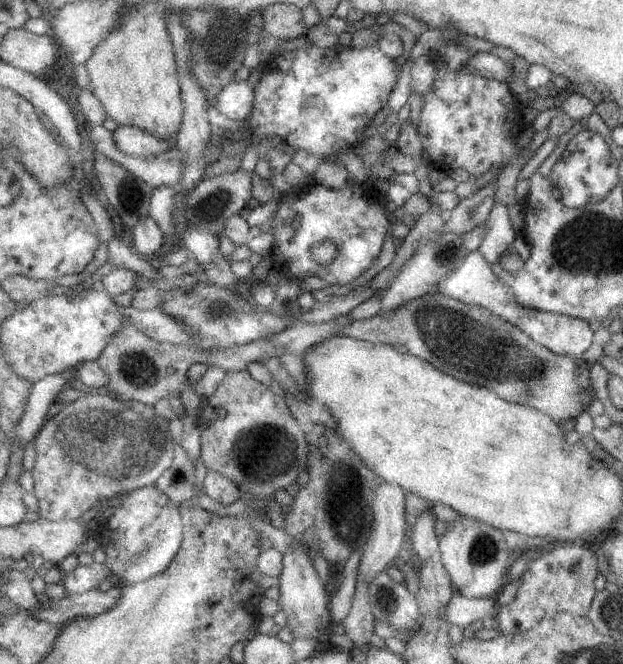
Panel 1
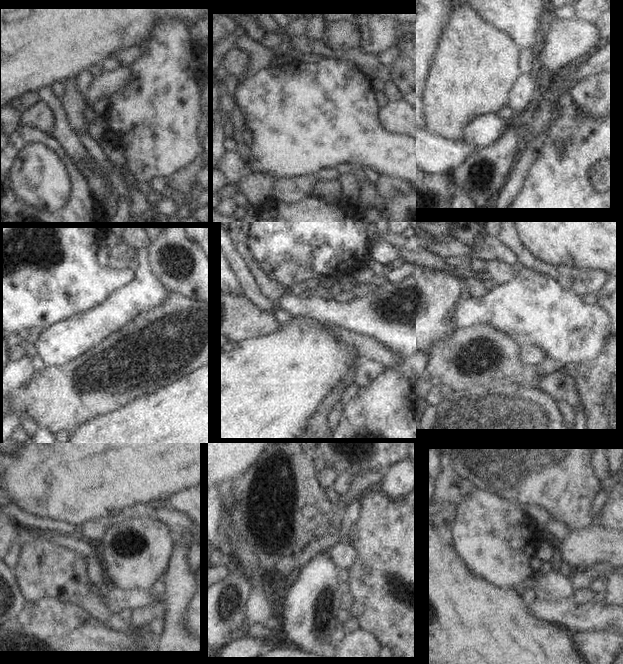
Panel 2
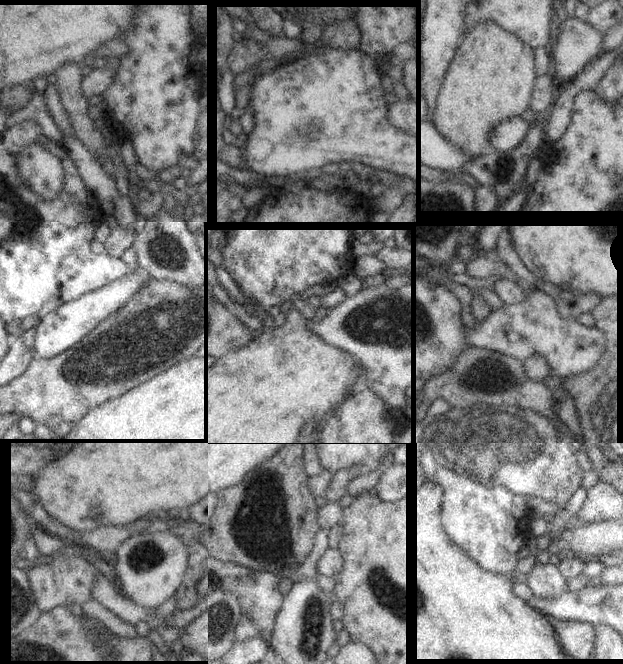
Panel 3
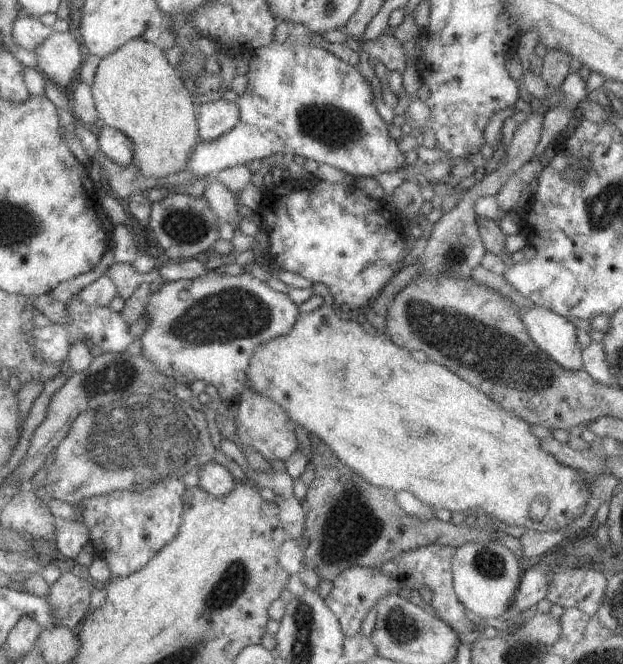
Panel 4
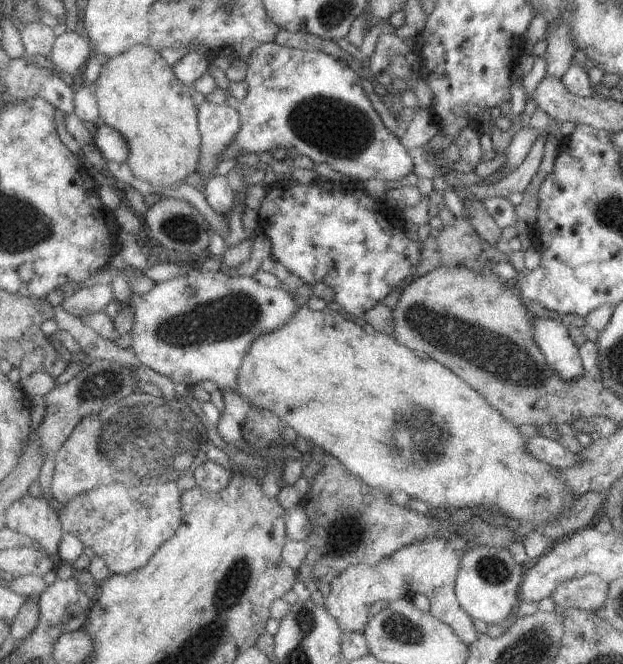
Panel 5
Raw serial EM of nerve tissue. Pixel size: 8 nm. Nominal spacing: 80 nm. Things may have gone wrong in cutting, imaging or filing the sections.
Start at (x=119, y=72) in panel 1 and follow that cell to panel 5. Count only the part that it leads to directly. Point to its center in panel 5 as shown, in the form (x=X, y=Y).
(x=139, y=94)

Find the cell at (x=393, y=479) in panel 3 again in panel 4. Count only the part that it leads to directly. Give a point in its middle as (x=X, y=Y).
(x=216, y=479)

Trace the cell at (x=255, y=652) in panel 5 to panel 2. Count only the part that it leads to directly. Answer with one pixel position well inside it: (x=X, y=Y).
(x=357, y=651)

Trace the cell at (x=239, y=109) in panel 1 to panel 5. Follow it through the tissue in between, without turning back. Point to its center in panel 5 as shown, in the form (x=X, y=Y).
(x=221, y=124)

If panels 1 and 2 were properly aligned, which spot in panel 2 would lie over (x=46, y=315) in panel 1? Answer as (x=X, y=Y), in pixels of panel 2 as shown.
(x=569, y=301)

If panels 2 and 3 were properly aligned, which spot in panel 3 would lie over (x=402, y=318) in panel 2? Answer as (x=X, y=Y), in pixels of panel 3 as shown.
(x=384, y=331)

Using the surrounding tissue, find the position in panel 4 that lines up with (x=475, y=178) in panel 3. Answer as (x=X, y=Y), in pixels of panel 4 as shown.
(x=152, y=189)

